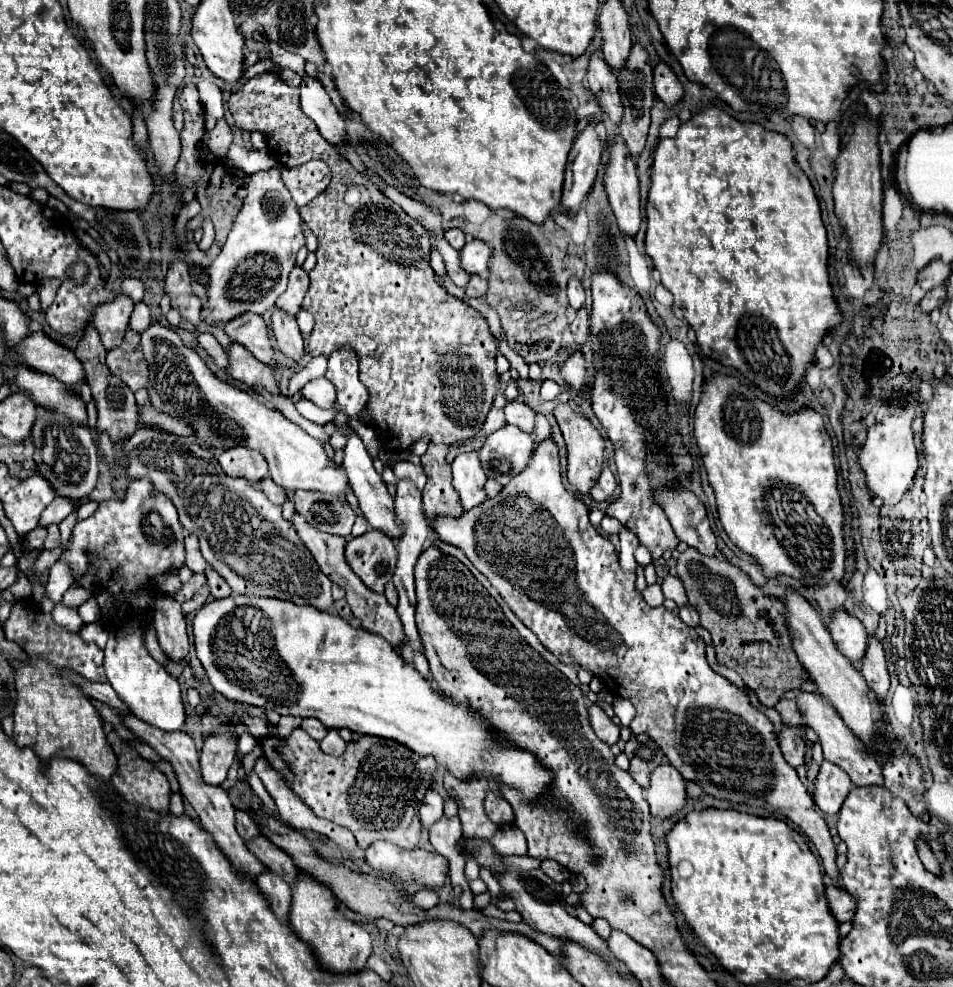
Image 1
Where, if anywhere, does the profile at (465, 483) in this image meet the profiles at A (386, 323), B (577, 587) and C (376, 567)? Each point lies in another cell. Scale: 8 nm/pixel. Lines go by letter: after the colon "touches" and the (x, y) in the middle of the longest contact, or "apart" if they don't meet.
A: touches (455, 489)
B: touches (476, 506)
C: apart

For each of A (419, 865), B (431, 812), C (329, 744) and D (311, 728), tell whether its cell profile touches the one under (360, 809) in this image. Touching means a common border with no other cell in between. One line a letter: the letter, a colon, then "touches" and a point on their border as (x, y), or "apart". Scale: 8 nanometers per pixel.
A: touches (392, 843)
B: touches (418, 807)
C: touches (329, 753)
D: touches (309, 735)

